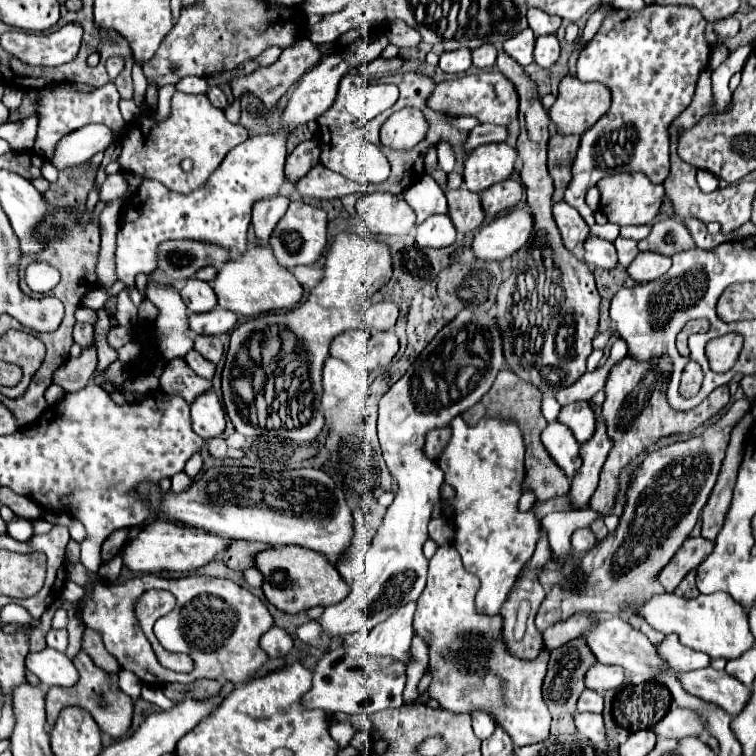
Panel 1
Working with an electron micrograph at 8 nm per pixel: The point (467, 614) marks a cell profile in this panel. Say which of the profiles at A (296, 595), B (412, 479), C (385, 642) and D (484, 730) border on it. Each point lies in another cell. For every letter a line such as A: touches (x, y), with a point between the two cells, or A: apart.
A: apart
B: touches (426, 581)
C: touches (413, 618)
D: touches (486, 715)

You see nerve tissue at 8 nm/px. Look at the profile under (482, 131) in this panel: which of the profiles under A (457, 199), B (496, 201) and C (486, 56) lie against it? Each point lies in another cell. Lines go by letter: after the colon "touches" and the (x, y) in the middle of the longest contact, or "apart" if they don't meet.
A: apart
B: apart
C: apart

